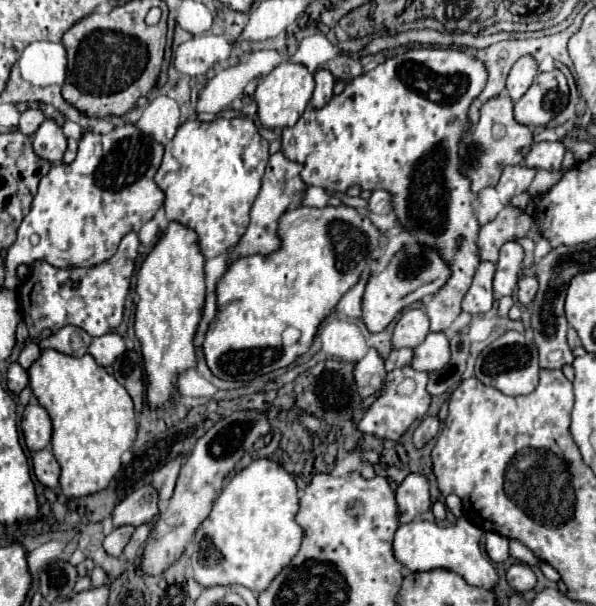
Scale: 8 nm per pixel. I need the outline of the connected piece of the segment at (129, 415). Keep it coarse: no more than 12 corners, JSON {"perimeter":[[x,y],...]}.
{"perimeter":[[42,350],[68,498],[104,490],[136,438],[130,394],[90,354]]}

